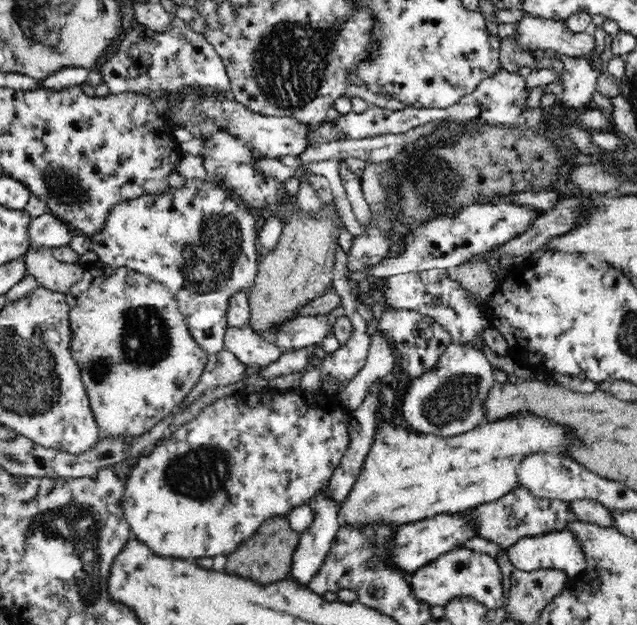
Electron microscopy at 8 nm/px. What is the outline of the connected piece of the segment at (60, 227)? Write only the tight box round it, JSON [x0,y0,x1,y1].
[26,213,71,249]

